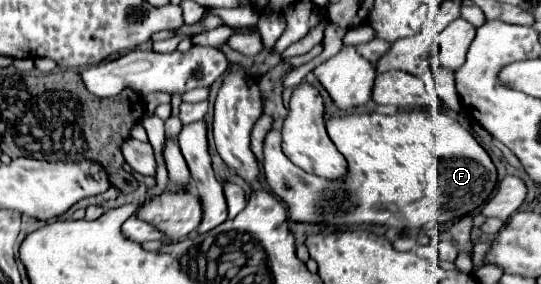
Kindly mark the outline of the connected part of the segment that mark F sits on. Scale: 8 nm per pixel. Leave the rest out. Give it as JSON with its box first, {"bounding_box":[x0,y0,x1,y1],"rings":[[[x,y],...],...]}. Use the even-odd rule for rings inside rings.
{"bounding_box":[264,110,498,228],"rings":[[[404,110],[394,116],[386,114],[346,114],[330,118],[326,130],[350,164],[350,172],[342,182],[328,182],[298,170],[280,150],[280,132],[270,130],[264,140],[264,180],[270,190],[288,206],[288,214],[296,222],[318,222],[330,228],[344,224],[382,224],[386,228],[422,228],[428,222],[444,224],[478,210],[488,202],[496,184],[498,172],[488,152],[478,140],[454,118],[436,110]]]}

